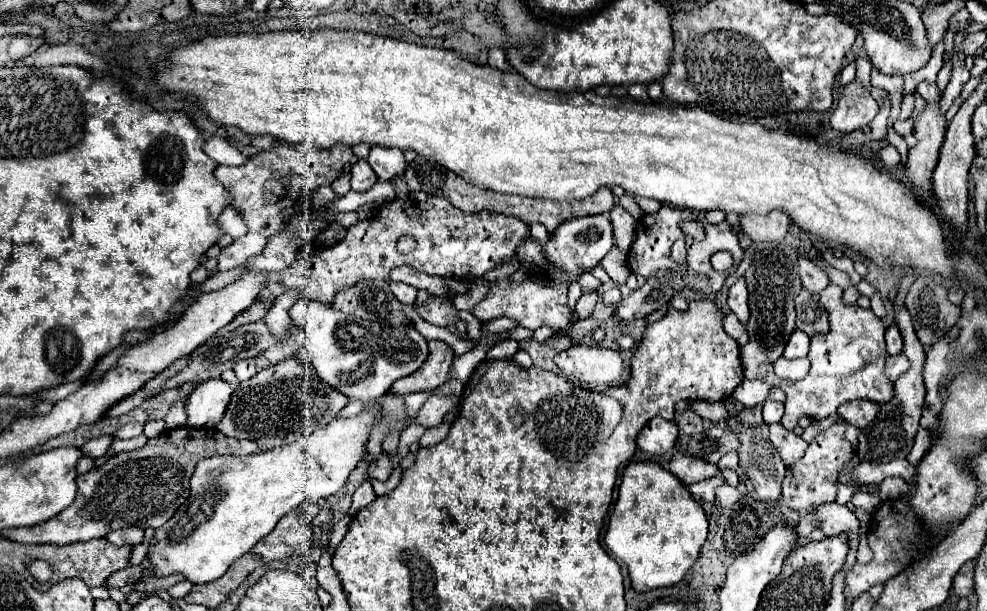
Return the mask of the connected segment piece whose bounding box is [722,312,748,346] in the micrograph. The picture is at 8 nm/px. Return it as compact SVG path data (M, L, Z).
M728 312L728 314L724 316L722 324L724 324L724 330L726 330L740 346L744 346L744 344L748 342L748 332L746 332L746 328L738 322L738 318L736 318L732 312Z

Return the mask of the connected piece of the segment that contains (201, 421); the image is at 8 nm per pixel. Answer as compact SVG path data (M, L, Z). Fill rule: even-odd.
M206 380L196 386L188 398L188 426L190 428L216 428L230 402L232 388L224 380Z

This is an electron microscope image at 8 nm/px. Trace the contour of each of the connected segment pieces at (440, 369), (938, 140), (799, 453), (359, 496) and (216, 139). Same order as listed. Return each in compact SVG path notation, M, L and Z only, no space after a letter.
M428 340L428 360L422 364L420 370L416 370L412 376L404 376L404 380L396 380L392 390L400 396L422 392L428 388L438 388L448 380L448 372L454 360L454 350L440 340Z
M920 82L916 92L926 100L926 108L922 112L918 112L918 116L914 118L914 130L912 134L916 136L918 144L914 148L908 150L908 162L906 162L906 170L908 170L908 178L910 182L916 186L916 188L924 188L928 190L930 186L930 178L932 178L932 172L938 164L938 152L942 148L942 140L944 140L944 134L946 134L946 128L948 128L948 120L944 118L944 114L940 112L940 90L936 88L936 84L930 84L930 82Z
M770 424L770 440L782 456L784 466L792 466L794 462L798 462L808 448L808 442L802 436L796 436L782 424Z
M366 480L366 482L354 492L354 500L352 500L352 506L350 506L350 510L348 510L350 518L354 518L362 508L366 508L368 504L372 504L374 498L376 498L376 494L374 494L374 490L372 490L372 484Z
M212 136L206 144L204 144L204 152L216 160L216 164L226 164L226 166L238 166L246 162L246 156L242 156L234 146L230 146L226 142L226 138L220 136Z

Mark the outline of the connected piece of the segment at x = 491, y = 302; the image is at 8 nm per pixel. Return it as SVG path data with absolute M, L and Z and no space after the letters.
M502 280L498 284L492 286L492 290L488 292L488 296L476 306L474 316L484 322L484 320L492 320L498 316L506 316L506 318L518 318L518 324L530 330L536 330L540 326L552 326L556 330L556 334L568 334L570 330L570 310L566 306L566 290L568 286L560 284L560 282L552 282L550 286L540 286L540 284L528 284L528 280L524 284L512 284L510 280Z

